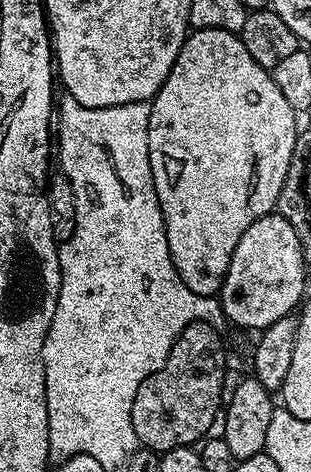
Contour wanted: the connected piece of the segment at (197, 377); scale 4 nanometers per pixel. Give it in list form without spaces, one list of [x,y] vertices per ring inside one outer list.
[[[195,320],[187,326],[177,342],[172,346],[164,366],[156,370],[144,382],[140,382],[140,390],[136,390],[136,398],[132,398],[132,430],[136,430],[136,438],[143,449],[161,454],[173,448],[188,448],[197,445],[198,439],[215,424],[220,416],[221,386],[228,367],[226,348],[222,345],[223,333],[203,320]]]

